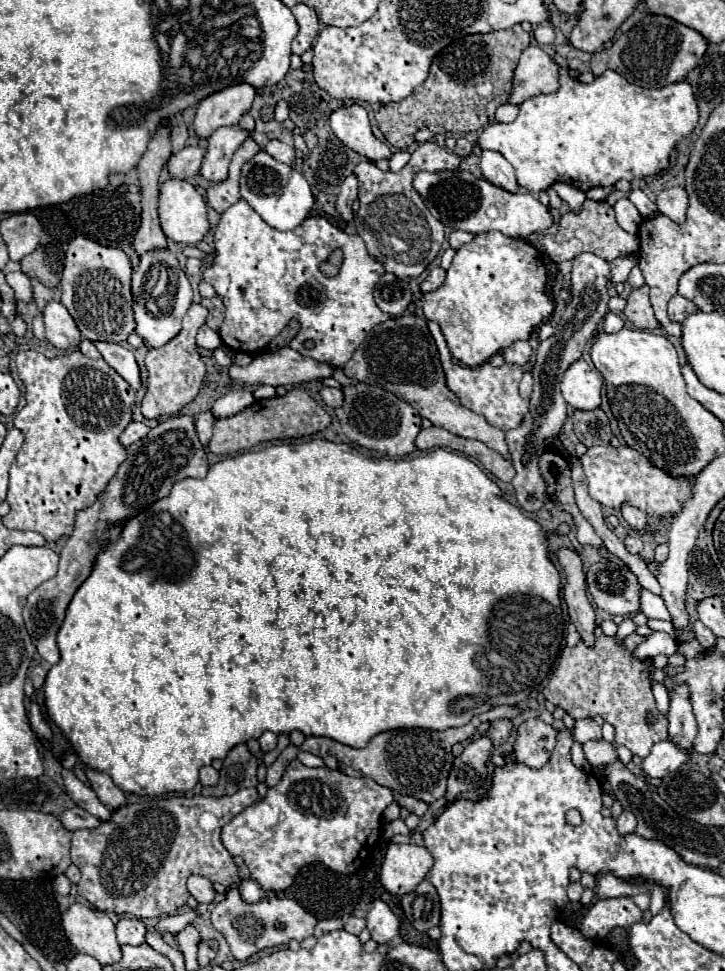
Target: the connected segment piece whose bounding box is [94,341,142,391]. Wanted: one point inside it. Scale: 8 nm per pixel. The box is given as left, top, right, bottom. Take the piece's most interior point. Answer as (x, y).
(122, 360)

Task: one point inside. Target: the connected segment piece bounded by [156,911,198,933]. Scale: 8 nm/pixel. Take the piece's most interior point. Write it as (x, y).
(174, 923)

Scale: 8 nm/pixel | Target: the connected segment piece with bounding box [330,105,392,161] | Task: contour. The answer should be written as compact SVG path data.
M360 105L336 109L330 115L330 127L346 147L368 157L370 161L392 157L388 145L374 137L368 113Z

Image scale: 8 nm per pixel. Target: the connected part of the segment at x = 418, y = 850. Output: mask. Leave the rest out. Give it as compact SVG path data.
M390 845L380 869L380 883L392 895L412 893L428 875L434 857L420 845Z

